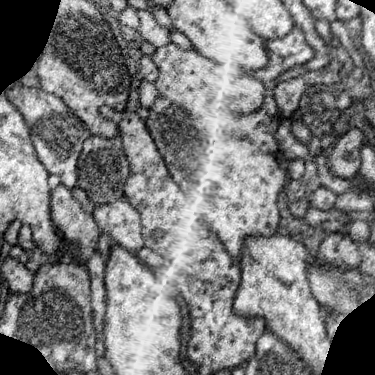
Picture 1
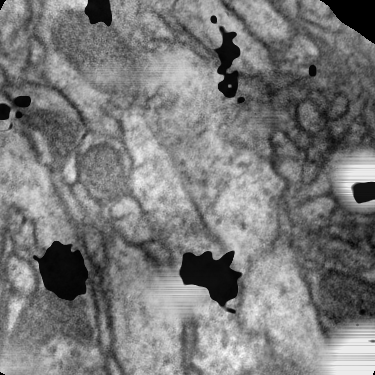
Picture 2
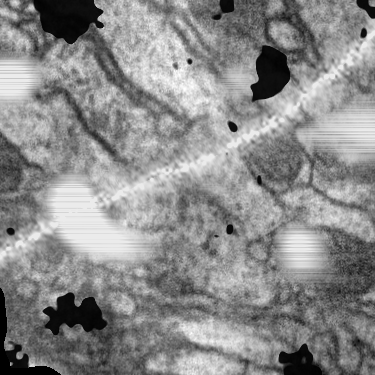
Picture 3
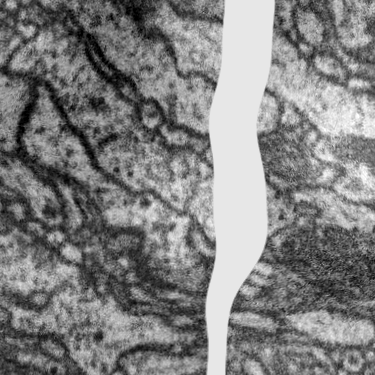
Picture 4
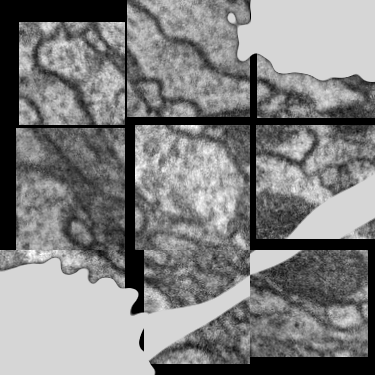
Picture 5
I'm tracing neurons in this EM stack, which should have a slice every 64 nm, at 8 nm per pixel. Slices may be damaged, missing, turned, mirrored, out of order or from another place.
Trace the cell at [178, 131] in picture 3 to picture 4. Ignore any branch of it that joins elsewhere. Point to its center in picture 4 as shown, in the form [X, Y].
[151, 116]

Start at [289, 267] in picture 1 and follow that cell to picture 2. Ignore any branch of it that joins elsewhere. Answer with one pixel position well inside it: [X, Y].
[276, 300]

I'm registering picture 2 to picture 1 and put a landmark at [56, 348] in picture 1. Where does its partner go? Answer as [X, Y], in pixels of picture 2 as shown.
[61, 342]

